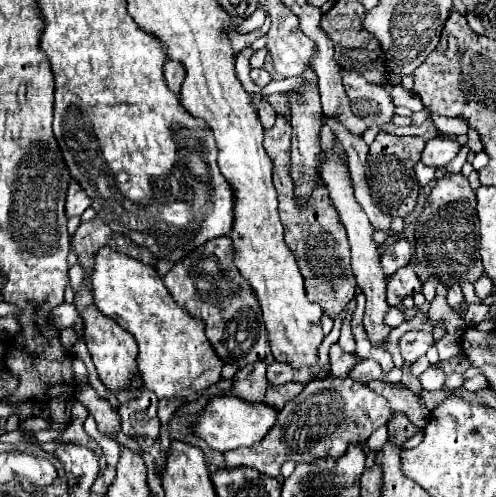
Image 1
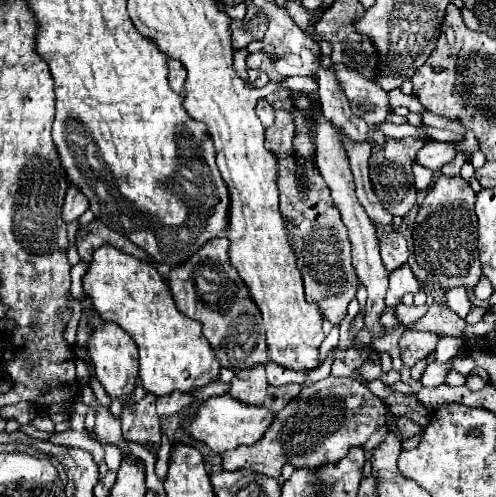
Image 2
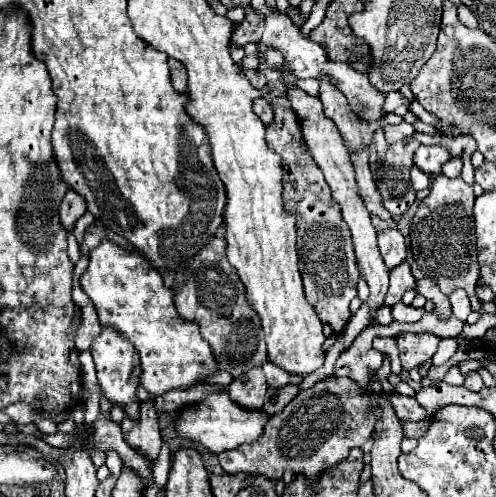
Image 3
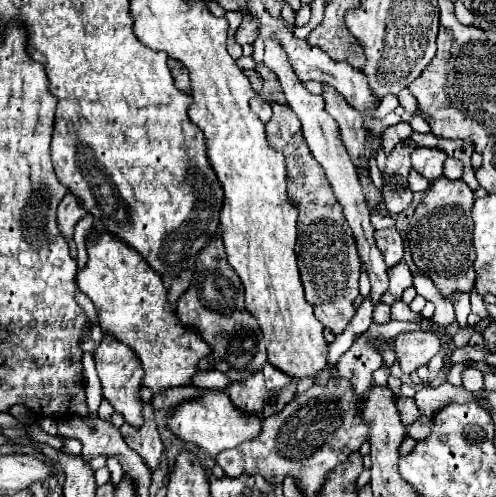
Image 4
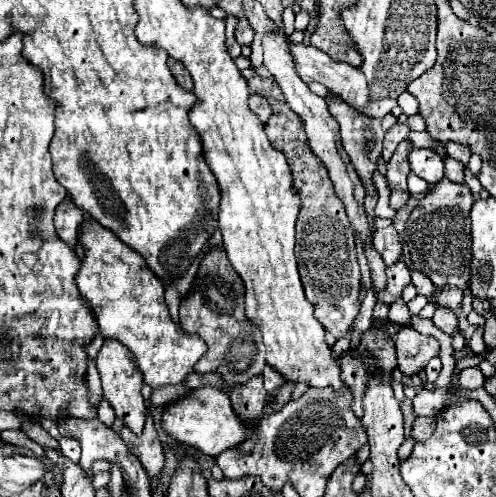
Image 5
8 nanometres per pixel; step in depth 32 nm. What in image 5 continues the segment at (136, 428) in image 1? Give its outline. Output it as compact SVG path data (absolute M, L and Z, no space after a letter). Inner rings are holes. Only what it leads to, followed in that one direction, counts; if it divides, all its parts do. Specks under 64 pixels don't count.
M148 414L148 424L144 426L142 436L132 436L132 432L128 432L128 428L122 428L122 440L126 442L128 450L134 456L138 456L138 460L142 462L148 478L156 480L160 476L162 466L164 466L164 454L162 454L158 434L154 430L152 416Z

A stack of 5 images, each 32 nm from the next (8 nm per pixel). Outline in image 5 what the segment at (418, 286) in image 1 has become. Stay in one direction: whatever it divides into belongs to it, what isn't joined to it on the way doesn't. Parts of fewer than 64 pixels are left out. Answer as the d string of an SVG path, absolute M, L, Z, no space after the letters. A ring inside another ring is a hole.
M398 260L386 268L386 278L388 278L386 288L378 292L378 300L392 304L402 296L402 288L410 284L410 270L402 260Z

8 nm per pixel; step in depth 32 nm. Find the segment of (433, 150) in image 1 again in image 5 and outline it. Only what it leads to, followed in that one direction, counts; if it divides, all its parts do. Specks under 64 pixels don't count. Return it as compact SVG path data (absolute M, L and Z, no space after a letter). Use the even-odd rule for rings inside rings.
M430 148L410 150L408 164L410 170L422 180L426 180L430 186L438 184L444 178L444 160L436 156L436 152L430 152Z

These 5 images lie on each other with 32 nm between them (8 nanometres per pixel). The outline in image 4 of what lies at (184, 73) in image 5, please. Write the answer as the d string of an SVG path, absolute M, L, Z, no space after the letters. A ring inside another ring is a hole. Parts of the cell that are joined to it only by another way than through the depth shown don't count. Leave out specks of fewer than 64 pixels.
M168 58L168 66L170 66L170 72L172 72L172 76L174 76L176 86L178 86L180 90L184 90L184 92L190 92L190 78L188 78L188 72L186 72L183 64L180 64L180 62L174 60L174 58Z

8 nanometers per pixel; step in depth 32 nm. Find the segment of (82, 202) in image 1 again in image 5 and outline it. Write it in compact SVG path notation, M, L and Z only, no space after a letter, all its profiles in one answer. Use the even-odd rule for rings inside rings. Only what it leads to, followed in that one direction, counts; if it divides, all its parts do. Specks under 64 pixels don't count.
M66 198L58 208L56 208L56 216L54 216L54 226L58 236L70 244L72 248L76 246L76 238L78 238L78 226L84 220L84 212L78 210L70 198Z

